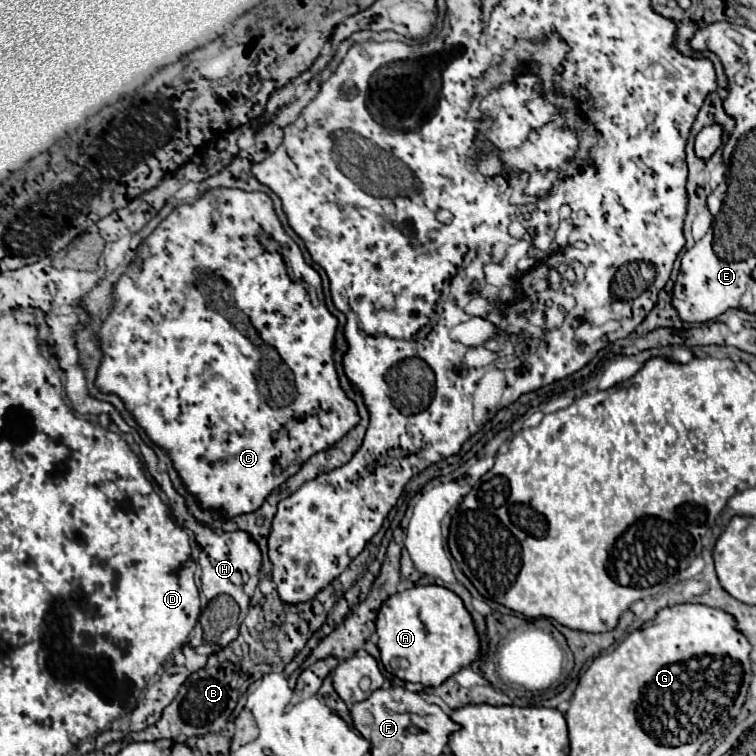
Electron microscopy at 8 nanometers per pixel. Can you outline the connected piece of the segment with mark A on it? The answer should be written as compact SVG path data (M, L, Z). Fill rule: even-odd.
M413 585L401 593L391 595L379 609L377 635L379 635L377 647L381 651L381 661L385 665L385 671L389 671L391 675L403 681L421 683L423 687L439 687L445 679L455 675L459 669L479 659L479 651L481 651L477 629L461 597L439 585Z

